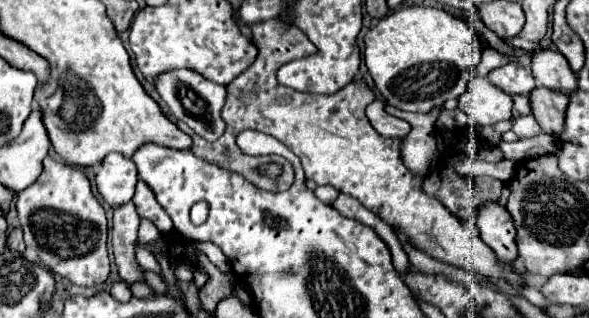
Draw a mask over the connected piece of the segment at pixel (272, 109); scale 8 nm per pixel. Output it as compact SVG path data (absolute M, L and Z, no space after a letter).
M238 18L238 22L252 30L252 42L258 48L258 60L252 64L252 68L242 72L226 86L226 102L222 106L226 130L216 142L200 138L184 122L176 124L182 132L192 136L194 156L224 168L224 164L238 160L238 132L252 128L274 134L302 160L302 168L308 180L314 180L316 184L330 184L342 194L360 200L360 204L372 210L380 220L392 228L398 228L416 250L456 268L478 272L488 278L504 278L514 290L528 286L526 274L512 270L508 264L502 264L496 252L480 240L470 224L458 220L438 198L422 190L424 178L410 172L402 160L404 138L386 138L374 130L364 110L370 102L376 100L376 96L362 76L356 76L350 84L346 84L346 88L340 88L328 96L286 88L276 80L278 68L296 58L316 54L316 46L310 44L310 40L298 28L284 28L280 20L244 24Z

